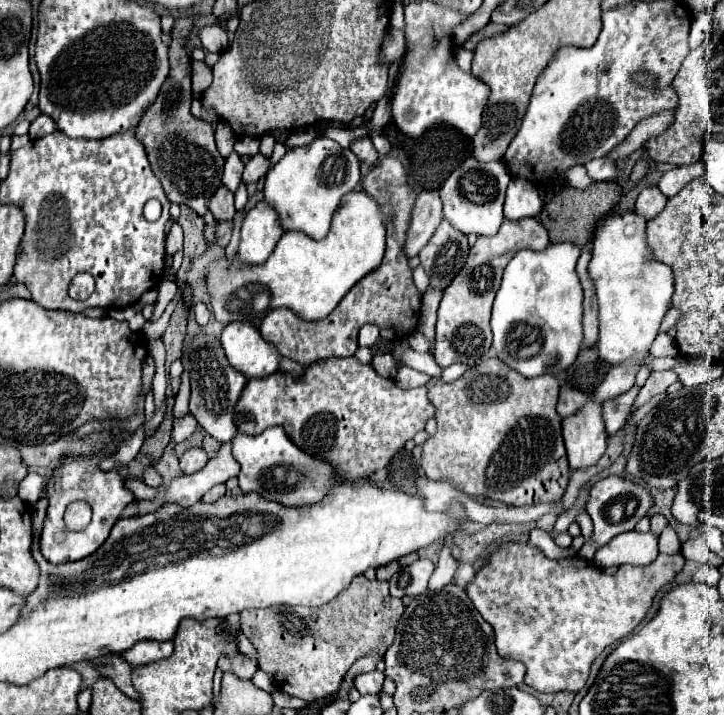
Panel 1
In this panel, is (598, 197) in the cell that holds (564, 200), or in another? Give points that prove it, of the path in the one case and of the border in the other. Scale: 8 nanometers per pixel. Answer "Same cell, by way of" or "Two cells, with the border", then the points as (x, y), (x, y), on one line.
Same cell, by way of (580, 206)

